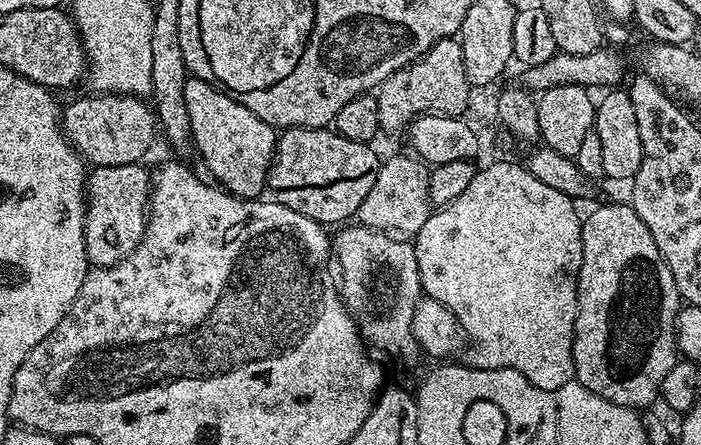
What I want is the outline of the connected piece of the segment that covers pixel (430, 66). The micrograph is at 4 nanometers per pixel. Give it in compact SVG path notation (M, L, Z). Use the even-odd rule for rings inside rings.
M459 39L439 40L418 57L415 64L398 69L380 83L375 93L380 127L385 133L403 133L416 117L425 114L463 117L468 108L468 92L470 85Z

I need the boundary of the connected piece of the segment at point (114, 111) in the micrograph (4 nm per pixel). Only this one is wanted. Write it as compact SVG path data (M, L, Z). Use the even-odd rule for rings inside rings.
M91 95L80 96L68 105L65 103L62 108L60 127L73 150L81 160L97 168L141 163L156 136L158 140L155 111L138 96Z

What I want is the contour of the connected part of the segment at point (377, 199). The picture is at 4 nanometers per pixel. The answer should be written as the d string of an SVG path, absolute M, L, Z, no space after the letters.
M415 155L392 156L385 159L378 170L378 178L374 178L374 186L370 186L370 194L362 198L362 206L356 211L355 219L365 228L373 228L384 232L387 236L397 238L415 238L426 226L430 215L430 201L428 198L428 173L429 165Z

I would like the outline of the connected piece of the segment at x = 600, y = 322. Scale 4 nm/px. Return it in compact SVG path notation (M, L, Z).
M631 203L604 204L583 217L582 266L576 280L576 325L572 335L575 383L594 390L598 398L618 406L644 410L647 404L657 402L666 374L678 361L676 347L676 315L682 301L680 291L670 274L670 266L662 258L646 222L638 218Z

